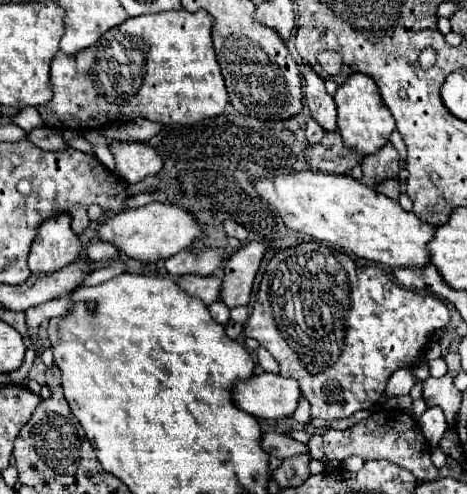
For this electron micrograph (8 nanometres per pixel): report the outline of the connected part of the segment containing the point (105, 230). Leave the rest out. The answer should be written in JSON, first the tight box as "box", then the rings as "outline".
{"box":[94,201,200,263],"outline":[[[154,201],[138,209],[126,209],[122,213],[112,215],[106,221],[96,223],[94,237],[106,243],[112,243],[120,253],[128,255],[130,259],[136,259],[142,263],[160,263],[176,255],[178,251],[190,247],[196,241],[196,237],[200,237],[200,229],[194,217],[184,207]]]}

